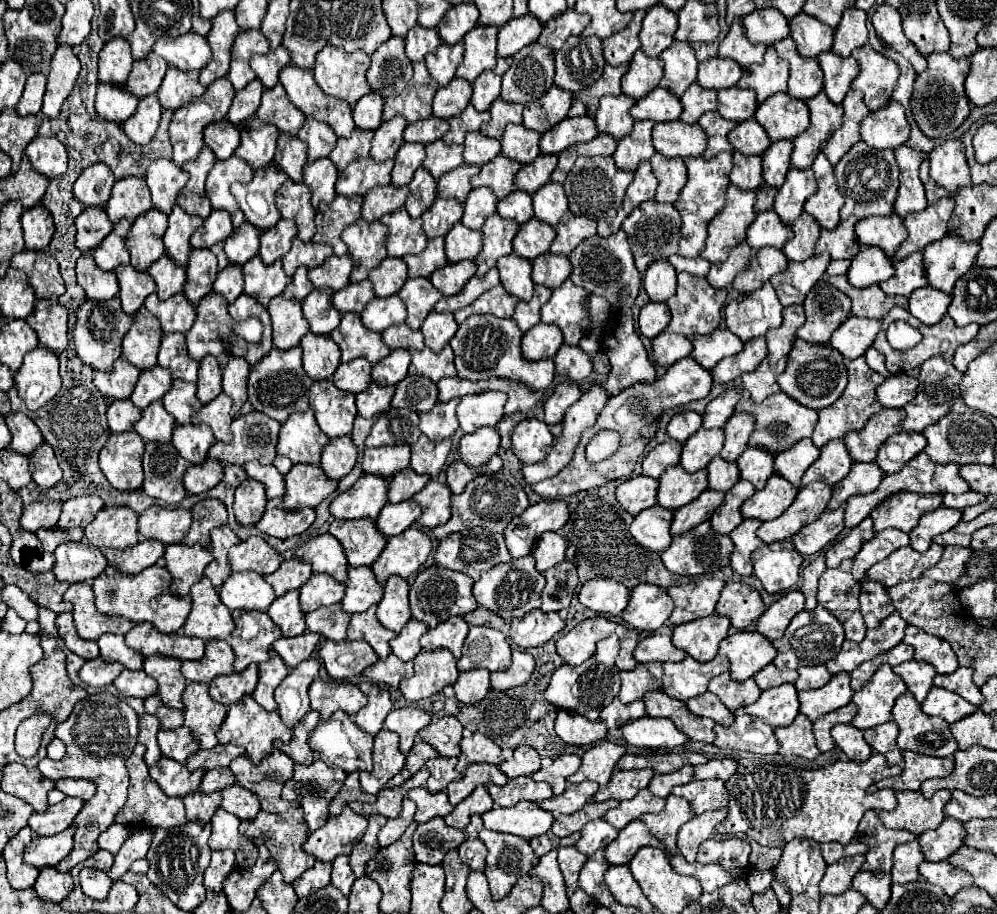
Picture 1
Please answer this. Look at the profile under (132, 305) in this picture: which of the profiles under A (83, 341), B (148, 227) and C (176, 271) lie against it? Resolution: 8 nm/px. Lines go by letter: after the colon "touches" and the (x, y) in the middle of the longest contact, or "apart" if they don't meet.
A: touches (122, 308)
B: touches (136, 268)
C: touches (152, 279)

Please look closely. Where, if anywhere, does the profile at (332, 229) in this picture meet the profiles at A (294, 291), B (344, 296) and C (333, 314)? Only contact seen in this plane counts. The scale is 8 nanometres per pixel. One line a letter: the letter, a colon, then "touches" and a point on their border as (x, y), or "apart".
A: apart
B: apart
C: apart

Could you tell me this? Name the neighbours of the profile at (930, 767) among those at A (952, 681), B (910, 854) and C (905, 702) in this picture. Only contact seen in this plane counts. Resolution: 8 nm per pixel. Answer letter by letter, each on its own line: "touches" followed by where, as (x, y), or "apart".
A: apart
B: apart
C: touches (927, 754)

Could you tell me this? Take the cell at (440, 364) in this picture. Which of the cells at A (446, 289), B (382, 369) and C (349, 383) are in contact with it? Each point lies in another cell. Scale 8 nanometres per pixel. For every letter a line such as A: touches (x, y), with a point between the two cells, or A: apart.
A: apart
B: touches (410, 361)
C: apart

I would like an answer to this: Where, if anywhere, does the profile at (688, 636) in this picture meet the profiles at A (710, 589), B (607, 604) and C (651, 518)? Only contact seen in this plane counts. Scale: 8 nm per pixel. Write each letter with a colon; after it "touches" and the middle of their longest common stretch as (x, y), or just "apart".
A: touches (695, 619)
B: apart
C: apart

